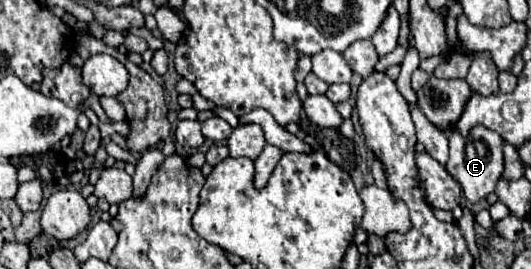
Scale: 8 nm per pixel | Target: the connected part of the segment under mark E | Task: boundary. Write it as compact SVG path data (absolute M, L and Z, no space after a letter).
M476 126L466 138L460 134L450 134L450 158L446 162L448 174L460 182L462 192L468 202L480 202L484 200L490 192L494 192L498 180L502 178L504 172L504 156L502 156L502 138L498 132L488 130L484 126Z

